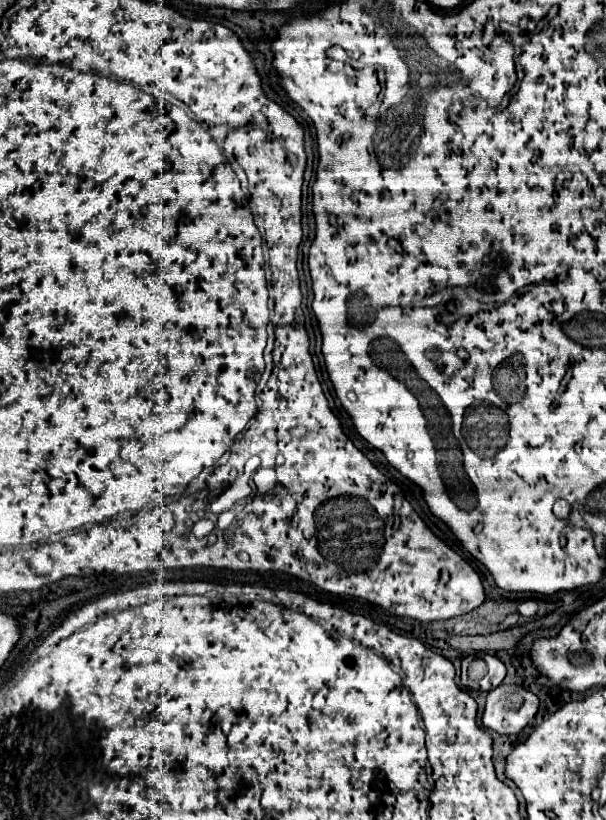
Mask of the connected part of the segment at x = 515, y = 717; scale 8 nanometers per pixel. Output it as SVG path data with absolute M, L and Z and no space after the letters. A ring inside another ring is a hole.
M500 684L488 692L482 726L498 734L518 734L538 712L538 698L522 688Z

